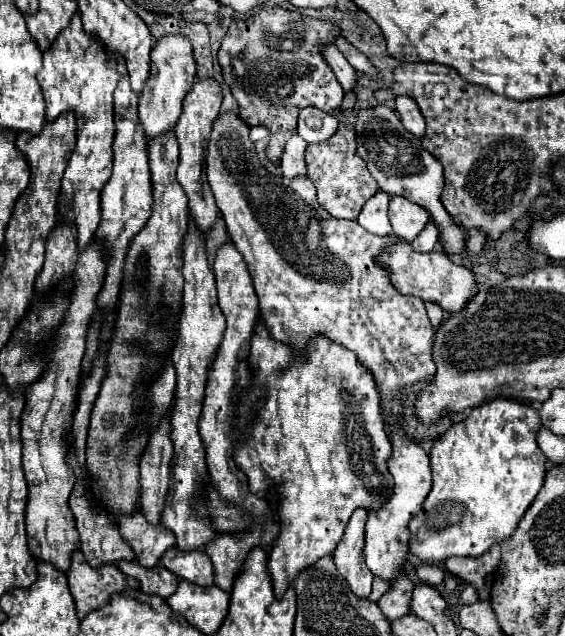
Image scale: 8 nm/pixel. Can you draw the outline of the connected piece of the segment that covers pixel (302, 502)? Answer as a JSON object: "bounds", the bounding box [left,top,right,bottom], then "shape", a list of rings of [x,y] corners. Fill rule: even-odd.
{"bounds":[235,321,391,599],"shape":[[[259,321],[249,355],[255,387],[239,407],[239,427],[249,421],[249,407],[259,395],[267,395],[267,403],[251,425],[247,441],[237,443],[235,461],[249,479],[249,493],[277,503],[281,529],[267,557],[267,571],[277,599],[283,597],[285,589],[291,585],[295,575],[303,571],[303,567],[309,567],[315,559],[335,551],[355,507],[367,507],[367,511],[371,511],[371,507],[379,507],[379,503],[391,495],[391,475],[387,475],[391,443],[387,443],[379,391],[371,373],[359,367],[351,351],[345,351],[345,347],[335,343],[327,343],[327,339],[315,339],[311,359],[303,367],[289,367],[279,375],[279,379],[275,379],[275,367],[283,367],[283,363],[287,363],[287,347],[275,347],[275,343],[263,335],[263,321]]]}

